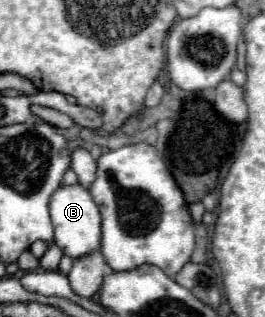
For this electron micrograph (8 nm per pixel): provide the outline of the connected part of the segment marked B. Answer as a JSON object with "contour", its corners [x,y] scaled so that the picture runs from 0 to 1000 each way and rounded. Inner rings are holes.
{"contour":[[[302,577],[287,584],[226,584],[189,615],[189,691],[204,710],[204,767],[234,785],[234,798],[264,811],[309,811],[340,792],[377,785],[377,666],[355,640],[332,596],[317,596]]]}

